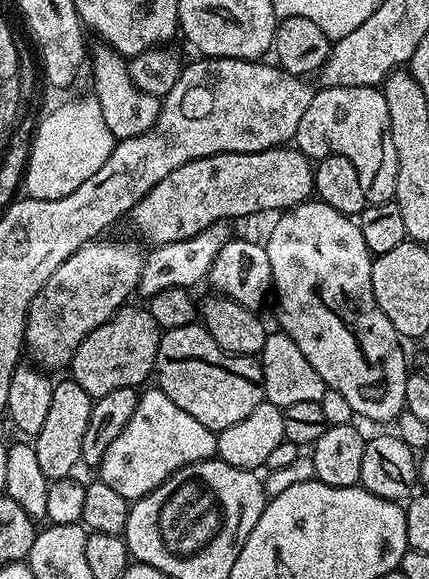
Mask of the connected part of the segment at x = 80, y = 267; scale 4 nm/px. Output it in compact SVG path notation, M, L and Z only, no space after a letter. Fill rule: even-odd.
M100 237L94 239L92 243L86 243L81 249L74 251L61 265L57 265L57 273L45 281L41 293L33 297L29 305L27 314L27 324L25 325L25 351L40 368L52 369L51 367L66 368L71 362L73 353L77 353L77 345L93 333L105 321L109 321L115 316L115 312L128 302L127 299L136 292L141 277L141 269L145 262L144 248L139 248L138 242L122 243L119 239L107 239L111 237Z

